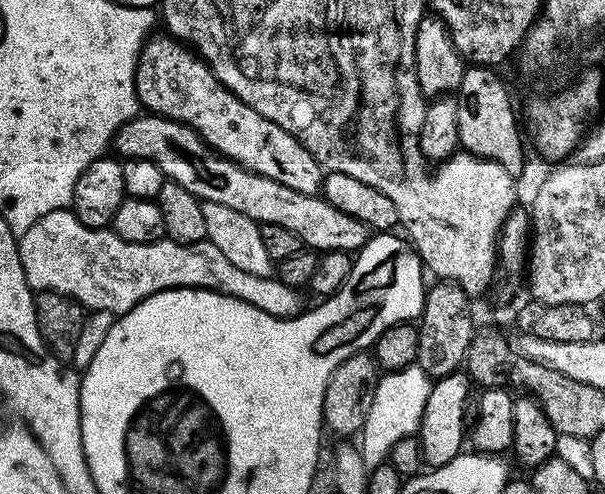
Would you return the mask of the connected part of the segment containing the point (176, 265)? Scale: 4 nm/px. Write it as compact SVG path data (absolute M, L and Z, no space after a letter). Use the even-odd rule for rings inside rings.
M68 209L42 215L30 231L19 234L18 248L26 283L34 291L51 291L72 297L85 310L105 309L114 315L128 313L138 303L167 289L209 289L250 303L275 317L295 316L299 292L276 277L252 275L231 263L208 240L181 245L179 241L130 243L111 228L91 229Z

